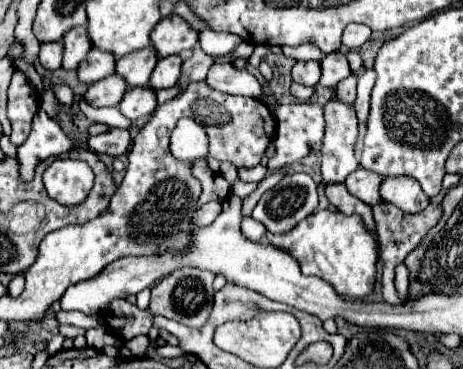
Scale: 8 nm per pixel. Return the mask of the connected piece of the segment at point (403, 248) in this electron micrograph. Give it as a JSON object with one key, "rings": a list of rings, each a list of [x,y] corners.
{"rings":[[[381,203],[379,207],[373,207],[373,217],[377,221],[377,233],[379,233],[379,243],[381,243],[381,259],[383,259],[383,299],[391,305],[403,305],[407,303],[407,299],[401,299],[393,277],[395,277],[395,265],[401,263],[407,253],[411,249],[417,247],[417,243],[421,241],[421,237],[439,221],[441,217],[441,205],[429,205],[425,211],[415,213],[415,215],[407,215],[403,211],[399,211],[399,207],[391,205],[391,203]]]}

